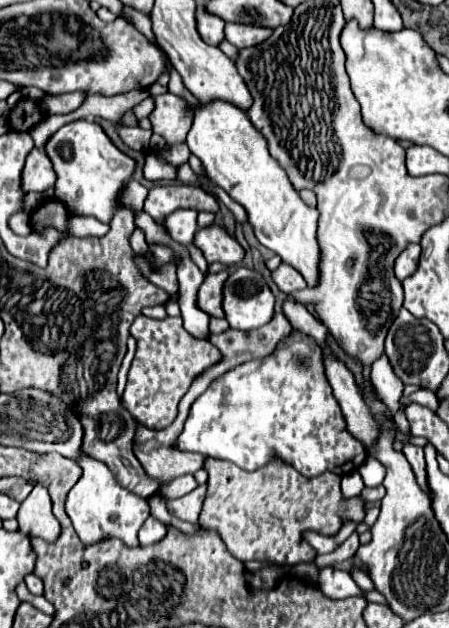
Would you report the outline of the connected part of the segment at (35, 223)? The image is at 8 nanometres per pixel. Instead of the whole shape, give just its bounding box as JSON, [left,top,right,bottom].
[31,199,70,232]

